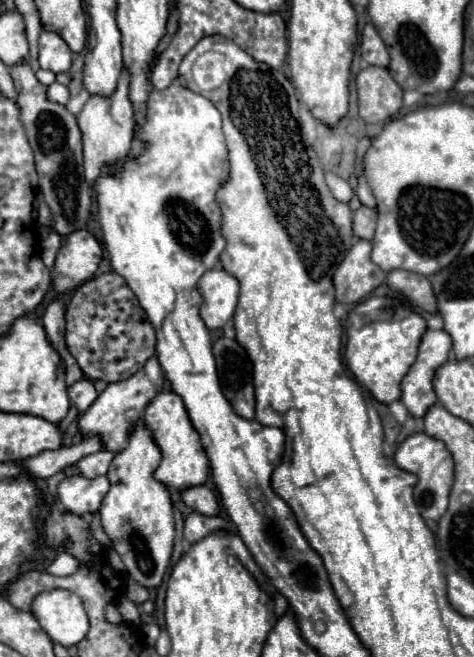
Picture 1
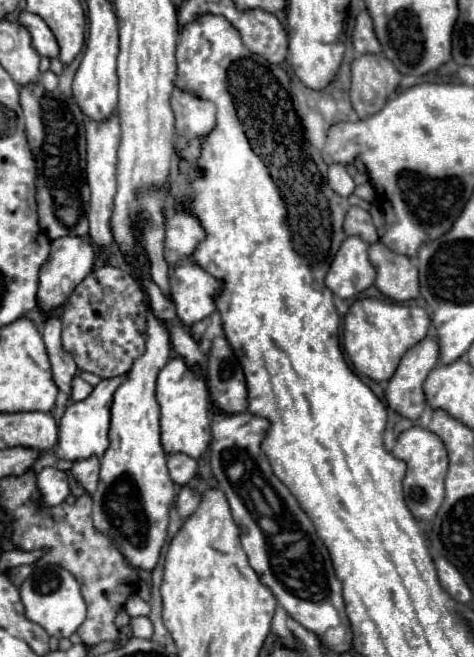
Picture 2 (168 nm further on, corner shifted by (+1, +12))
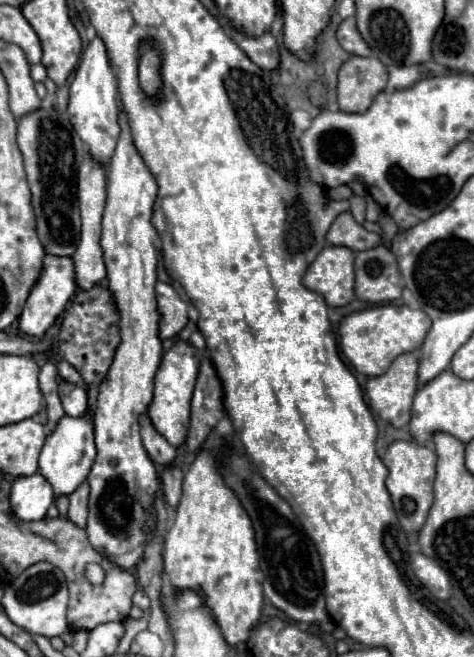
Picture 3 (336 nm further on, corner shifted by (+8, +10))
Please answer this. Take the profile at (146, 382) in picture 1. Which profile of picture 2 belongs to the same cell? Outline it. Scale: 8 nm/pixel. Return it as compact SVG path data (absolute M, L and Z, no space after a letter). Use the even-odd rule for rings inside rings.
M126 376L102 380L92 394L86 400L70 402L60 424L58 424L58 448L56 458L60 460L86 460L86 456L98 456L102 458L108 448L108 428L110 428L110 406L112 406L112 394L114 390L126 380Z

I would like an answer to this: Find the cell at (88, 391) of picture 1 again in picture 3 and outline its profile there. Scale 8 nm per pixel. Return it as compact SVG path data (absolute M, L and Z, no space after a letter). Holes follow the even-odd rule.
M61 380L59 396L61 396L63 408L69 416L81 416L87 410L87 390L85 388Z

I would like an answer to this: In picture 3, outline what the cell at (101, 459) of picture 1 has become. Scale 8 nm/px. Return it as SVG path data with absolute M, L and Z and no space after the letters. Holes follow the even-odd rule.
M87 480L69 496L71 504L69 504L69 512L67 518L71 518L71 522L75 522L77 526L85 528L87 522L87 498L89 498L89 484Z

